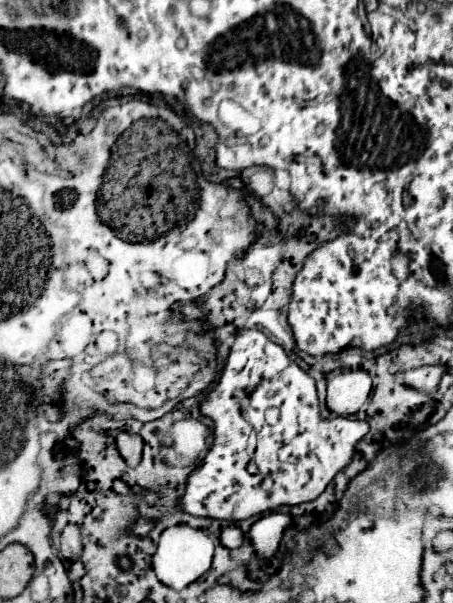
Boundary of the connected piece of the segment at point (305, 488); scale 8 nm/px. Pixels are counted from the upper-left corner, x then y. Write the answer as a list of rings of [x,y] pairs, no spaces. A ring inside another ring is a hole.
[[[244,329],[236,337],[236,343],[232,345],[228,355],[228,363],[214,391],[210,391],[200,403],[200,411],[214,421],[214,445],[208,451],[208,457],[204,457],[204,461],[188,477],[186,493],[182,497],[182,509],[192,515],[226,521],[242,521],[252,515],[272,511],[280,505],[298,505],[316,499],[334,479],[334,475],[352,461],[356,443],[368,433],[366,421],[349,420],[340,416],[337,419],[322,419],[318,413],[314,379],[294,361],[290,361],[280,345],[272,343],[258,329]],[[270,407],[280,409],[280,421],[276,425],[268,425],[264,419],[264,413]],[[252,431],[258,433],[254,455],[248,447]],[[250,459],[256,461],[258,475],[250,475],[246,471]]]

